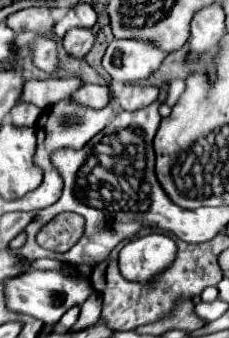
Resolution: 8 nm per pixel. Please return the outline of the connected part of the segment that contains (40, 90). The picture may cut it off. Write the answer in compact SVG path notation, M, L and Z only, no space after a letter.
M58 77L46 81L26 81L20 101L32 103L40 109L48 109L54 103L72 95L80 85L82 85L80 79L58 79Z

